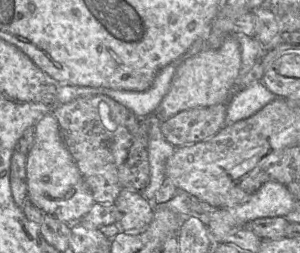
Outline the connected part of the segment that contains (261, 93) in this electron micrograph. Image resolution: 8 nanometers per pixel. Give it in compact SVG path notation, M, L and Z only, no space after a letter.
M260 81L237 90L227 100L225 124L232 124L254 115L276 97Z

